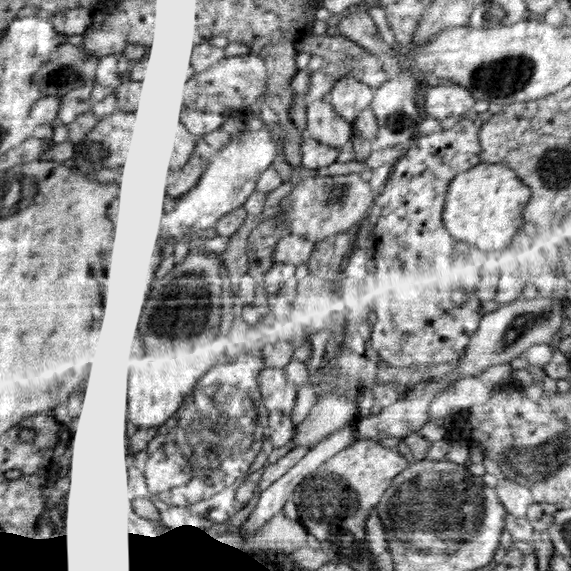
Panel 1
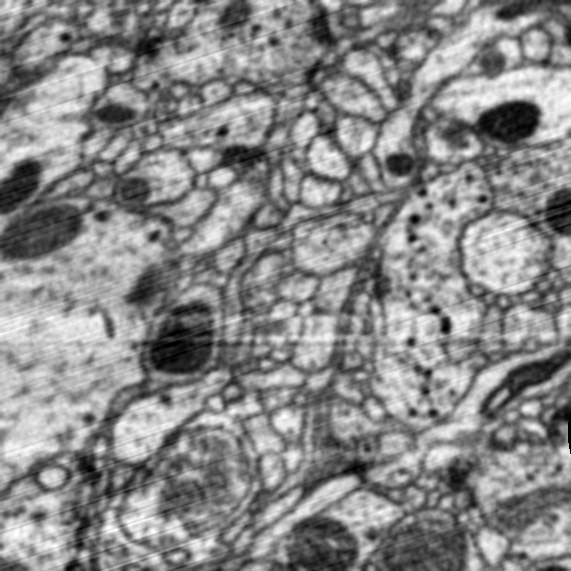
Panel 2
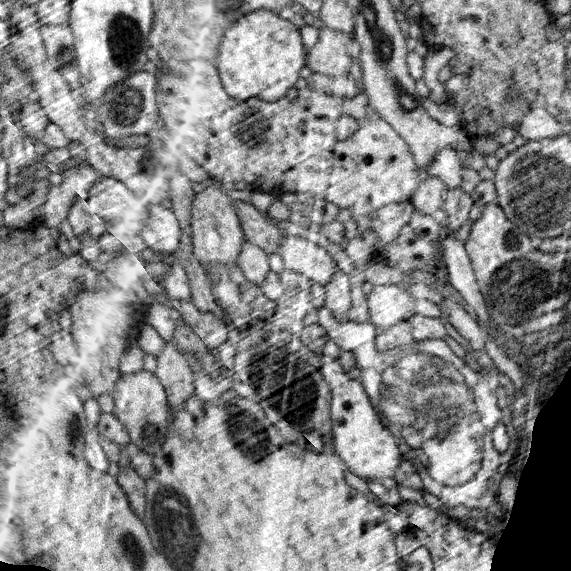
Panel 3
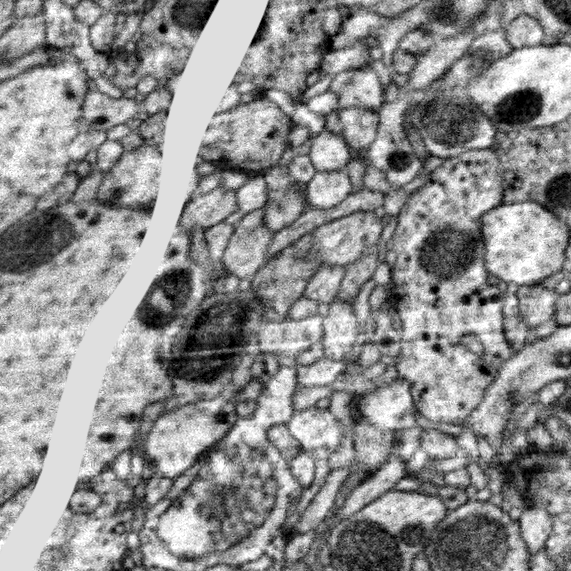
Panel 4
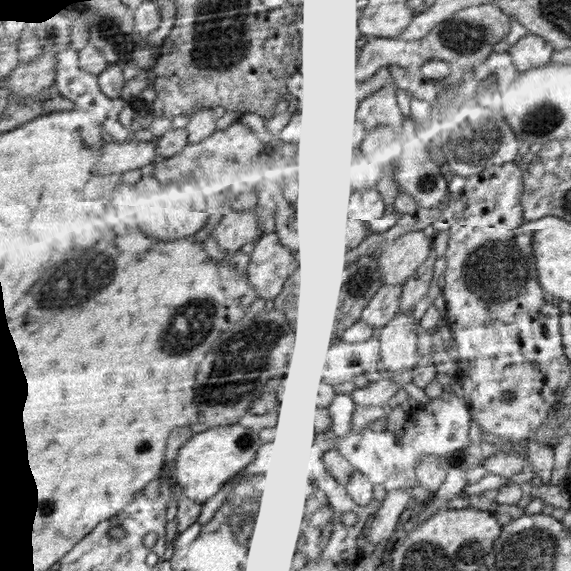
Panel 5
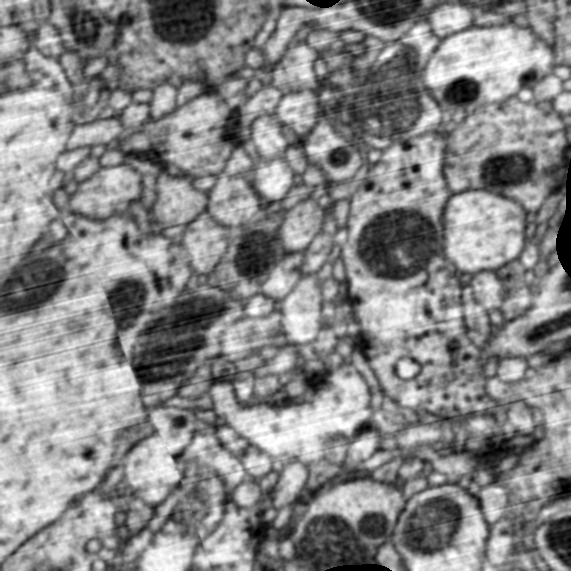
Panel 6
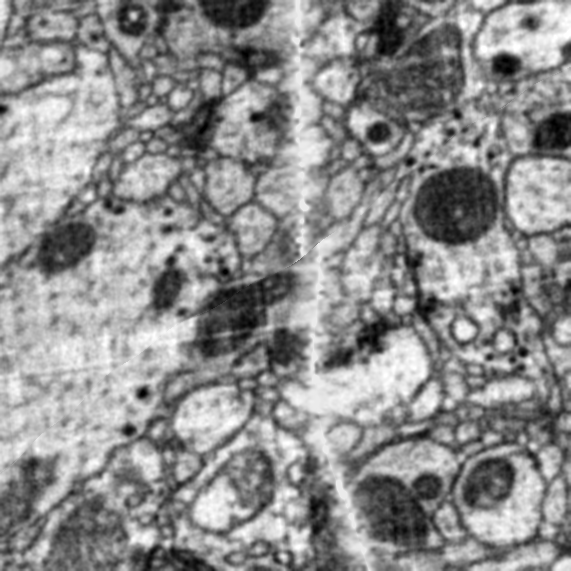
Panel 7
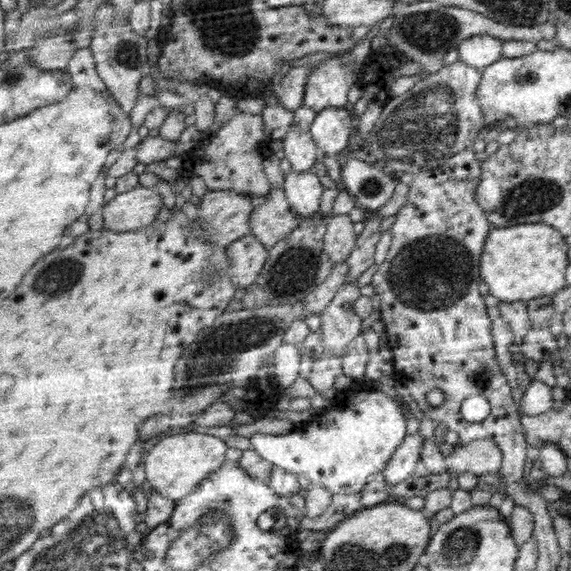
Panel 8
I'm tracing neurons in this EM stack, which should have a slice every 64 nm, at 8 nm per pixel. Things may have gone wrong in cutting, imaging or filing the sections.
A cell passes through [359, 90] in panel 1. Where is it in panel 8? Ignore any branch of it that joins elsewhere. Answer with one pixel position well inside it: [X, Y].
[330, 131]

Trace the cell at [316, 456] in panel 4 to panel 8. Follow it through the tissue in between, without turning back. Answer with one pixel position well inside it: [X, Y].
[339, 449]

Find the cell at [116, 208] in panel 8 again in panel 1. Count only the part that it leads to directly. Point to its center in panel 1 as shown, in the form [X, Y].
[122, 140]

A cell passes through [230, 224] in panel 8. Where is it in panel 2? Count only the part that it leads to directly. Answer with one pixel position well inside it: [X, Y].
[188, 212]

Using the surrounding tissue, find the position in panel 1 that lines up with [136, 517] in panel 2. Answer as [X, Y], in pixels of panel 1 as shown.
[162, 476]

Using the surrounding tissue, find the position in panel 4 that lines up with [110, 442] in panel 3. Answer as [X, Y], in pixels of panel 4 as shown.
[94, 160]

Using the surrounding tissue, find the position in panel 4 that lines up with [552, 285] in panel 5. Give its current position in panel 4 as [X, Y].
[502, 269]

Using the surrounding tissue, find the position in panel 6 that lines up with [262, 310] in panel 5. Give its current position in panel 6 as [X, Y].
[193, 289]

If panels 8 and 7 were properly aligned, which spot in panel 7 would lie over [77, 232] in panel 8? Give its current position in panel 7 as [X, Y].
[87, 199]

